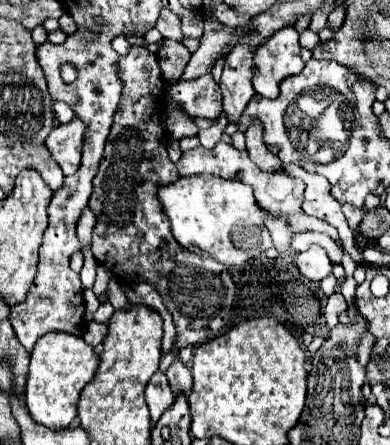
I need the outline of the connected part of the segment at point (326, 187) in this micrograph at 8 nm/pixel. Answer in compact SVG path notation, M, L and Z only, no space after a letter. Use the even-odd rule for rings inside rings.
M283 164L283 170L293 176L293 178L299 178L305 182L305 198L303 198L303 210L311 216L317 216L325 222L329 222L331 226L337 228L339 232L339 238L341 238L341 244L343 244L343 250L357 262L357 266L363 266L363 260L361 260L361 252L355 248L355 242L353 242L353 232L351 228L347 226L347 220L341 212L341 204L333 198L331 194L331 182L325 178L325 176L319 176L319 174L309 174L305 172L301 166L297 164Z

